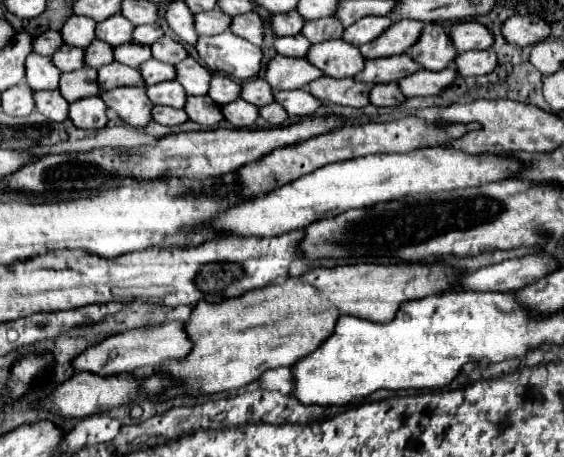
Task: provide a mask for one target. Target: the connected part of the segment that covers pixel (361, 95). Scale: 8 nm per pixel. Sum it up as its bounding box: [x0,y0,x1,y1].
[308,77,370,109]

